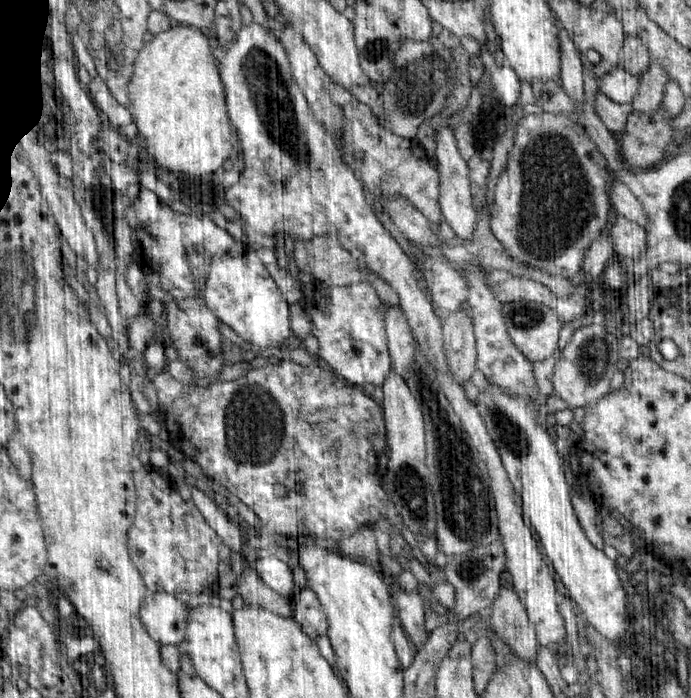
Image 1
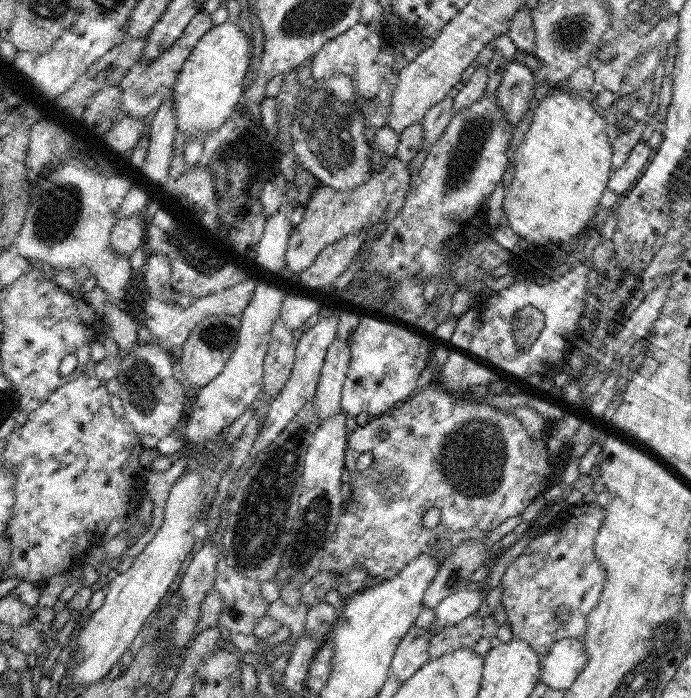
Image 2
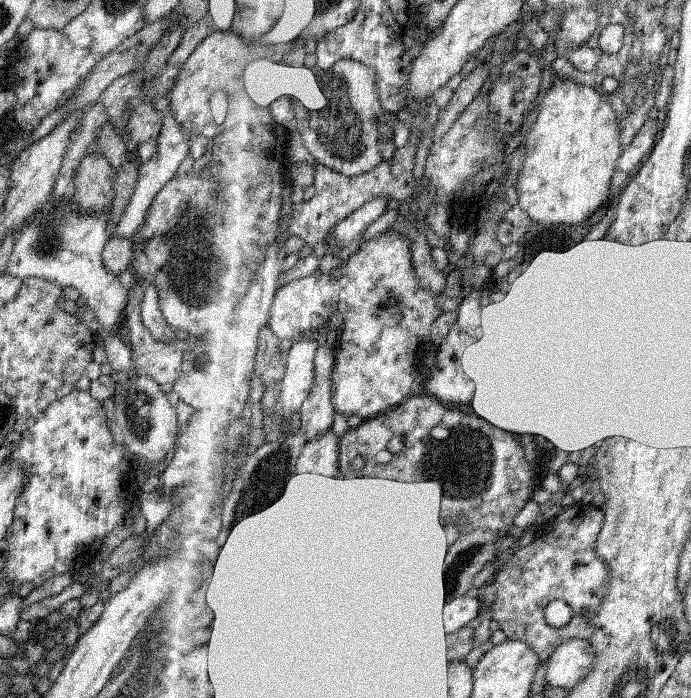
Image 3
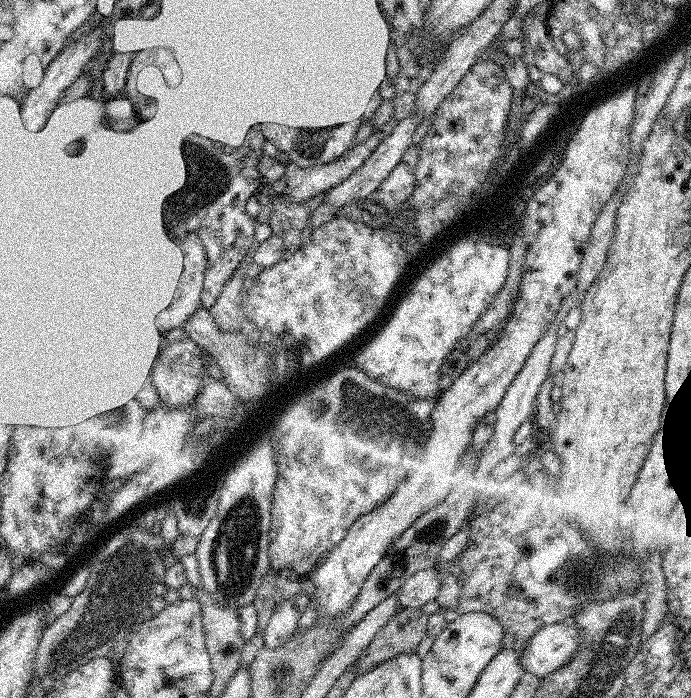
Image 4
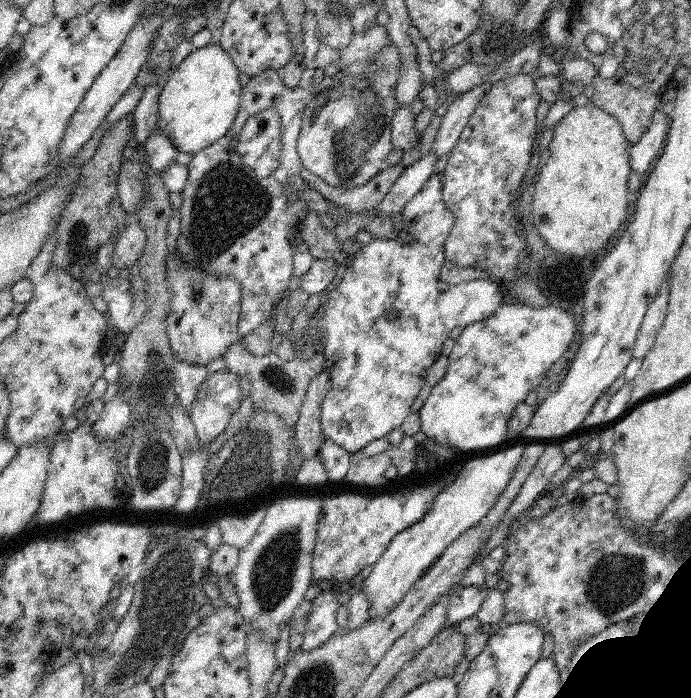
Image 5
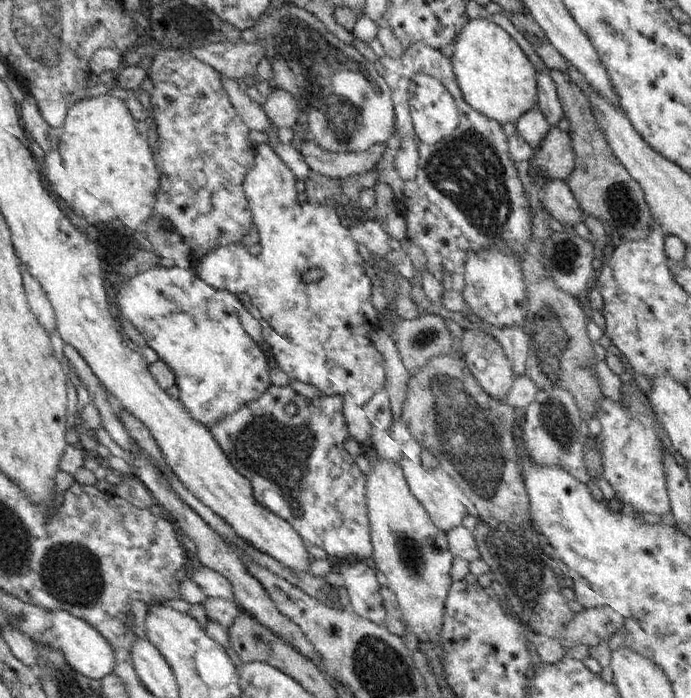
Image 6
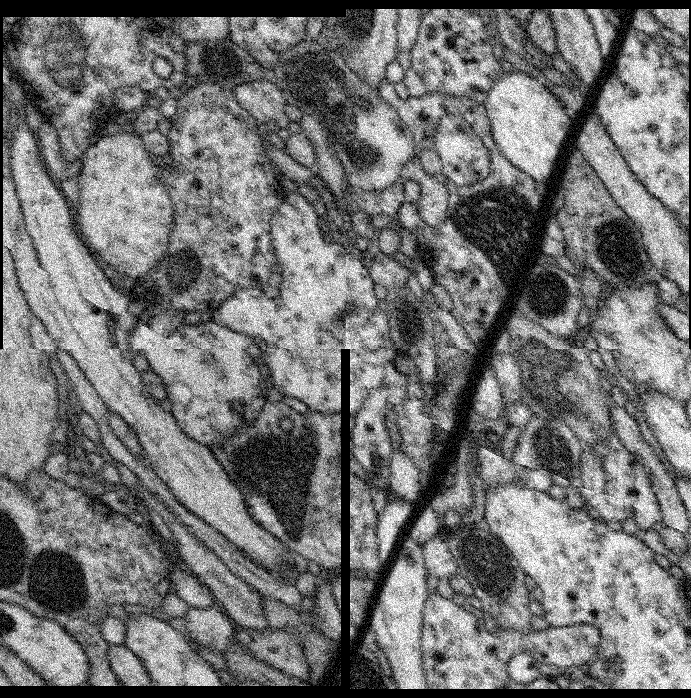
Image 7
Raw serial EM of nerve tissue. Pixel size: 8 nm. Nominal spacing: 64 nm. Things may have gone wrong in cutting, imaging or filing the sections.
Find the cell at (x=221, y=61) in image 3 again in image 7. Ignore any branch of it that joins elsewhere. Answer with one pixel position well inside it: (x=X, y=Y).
(x=533, y=132)

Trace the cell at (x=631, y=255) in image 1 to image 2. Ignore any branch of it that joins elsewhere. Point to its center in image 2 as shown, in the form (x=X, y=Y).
(x=127, y=236)

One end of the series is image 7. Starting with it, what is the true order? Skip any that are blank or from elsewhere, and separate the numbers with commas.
7, 6, 5, 4, 3, 2, 1

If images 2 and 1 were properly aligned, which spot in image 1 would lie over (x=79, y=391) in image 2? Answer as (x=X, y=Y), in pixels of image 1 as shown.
(x=654, y=374)

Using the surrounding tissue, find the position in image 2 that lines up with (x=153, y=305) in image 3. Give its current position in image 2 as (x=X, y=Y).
(x=166, y=278)

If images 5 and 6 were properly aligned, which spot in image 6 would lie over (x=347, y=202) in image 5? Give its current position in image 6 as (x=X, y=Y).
(x=347, y=171)

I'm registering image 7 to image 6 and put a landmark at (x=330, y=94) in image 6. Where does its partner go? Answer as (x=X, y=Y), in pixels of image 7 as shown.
(x=353, y=133)

